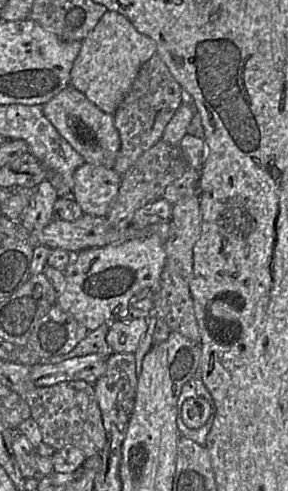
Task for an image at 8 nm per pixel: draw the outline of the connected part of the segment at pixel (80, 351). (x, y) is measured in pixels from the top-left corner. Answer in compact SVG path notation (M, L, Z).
M109 322L101 324L97 329L89 331L86 337L69 353L54 356L49 359L42 359L44 360L42 363L57 364L68 359L87 356L90 354L99 354L108 357L113 352L106 342L109 327Z

